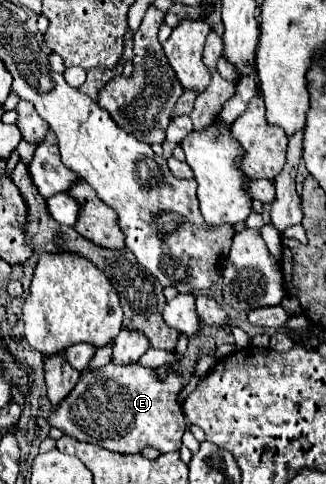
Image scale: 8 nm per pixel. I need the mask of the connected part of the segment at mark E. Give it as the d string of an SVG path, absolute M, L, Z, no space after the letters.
M106 364L100 370L86 372L80 376L76 388L50 416L50 424L74 436L80 442L98 444L106 450L120 452L120 454L136 454L142 452L146 446L158 448L160 452L176 452L182 446L182 434L186 430L182 408L176 402L182 388L184 388L182 374L174 370L168 372L166 378L158 378L152 368L142 368L138 364L128 364L128 366Z

